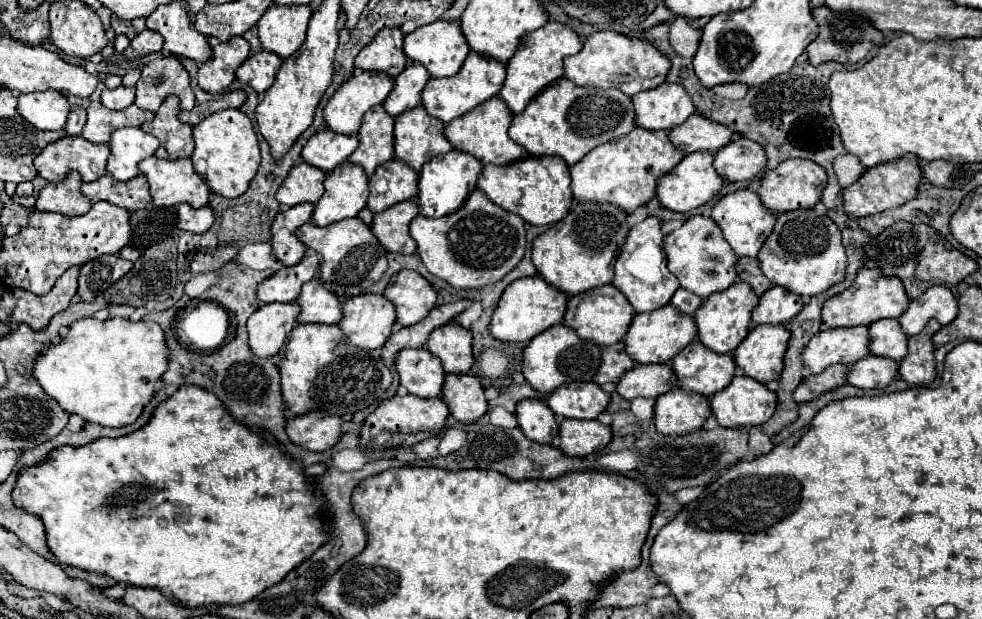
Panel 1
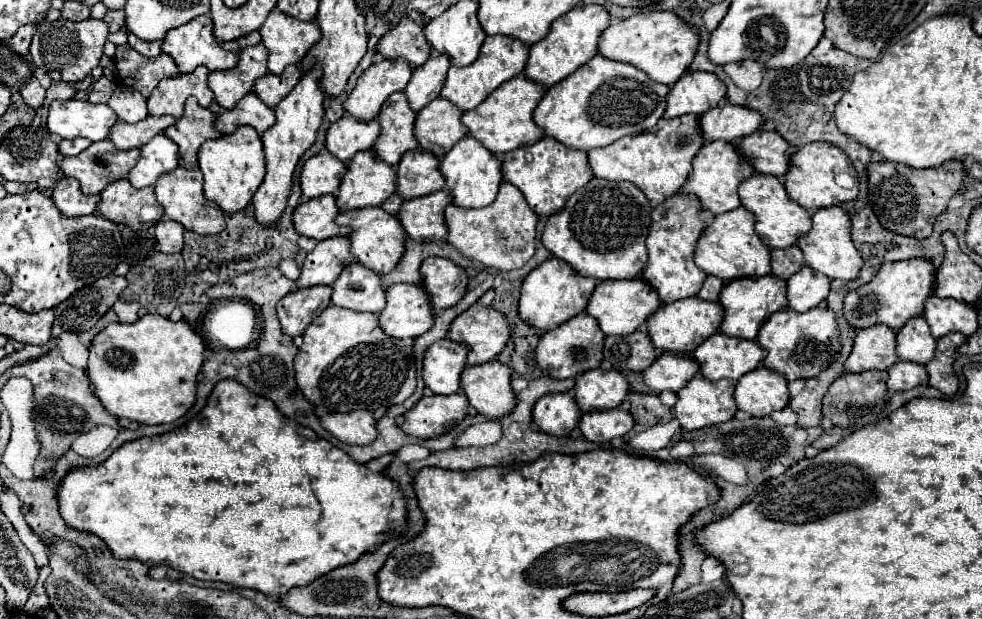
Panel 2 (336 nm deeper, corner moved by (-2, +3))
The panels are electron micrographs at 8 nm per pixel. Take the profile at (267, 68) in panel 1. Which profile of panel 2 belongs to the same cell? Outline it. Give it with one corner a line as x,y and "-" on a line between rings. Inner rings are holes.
287,66
283,74
265,74
255,82
255,94
269,106
275,108
299,82
301,72
297,66

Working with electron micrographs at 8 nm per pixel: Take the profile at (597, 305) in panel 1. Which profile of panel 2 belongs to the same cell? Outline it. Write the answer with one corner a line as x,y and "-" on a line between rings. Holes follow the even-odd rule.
633,278
633,280
603,280
595,286
591,300
587,304
587,314
593,316
601,330
609,336
625,336
633,334
657,308
661,306
659,294
643,280
643,278

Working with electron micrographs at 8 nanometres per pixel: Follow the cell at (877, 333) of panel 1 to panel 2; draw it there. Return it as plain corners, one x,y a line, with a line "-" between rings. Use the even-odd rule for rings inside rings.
923,316
911,318
901,330
897,330
897,356
917,364
927,364
935,352
935,338

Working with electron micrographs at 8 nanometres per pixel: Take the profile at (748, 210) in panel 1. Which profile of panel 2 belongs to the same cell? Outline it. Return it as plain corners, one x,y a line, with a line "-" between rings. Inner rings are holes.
753,174
745,182
741,182
739,198
741,204
751,214
755,214
755,232
767,248
789,248
797,242
801,234
805,234
811,228
811,214
793,200
789,200
783,182
777,176

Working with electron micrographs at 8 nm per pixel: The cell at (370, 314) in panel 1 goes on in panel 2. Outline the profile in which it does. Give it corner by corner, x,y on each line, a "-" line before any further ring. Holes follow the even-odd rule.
393,284
385,290
387,306
377,314
381,330
393,338
417,338
433,326
433,310
417,284

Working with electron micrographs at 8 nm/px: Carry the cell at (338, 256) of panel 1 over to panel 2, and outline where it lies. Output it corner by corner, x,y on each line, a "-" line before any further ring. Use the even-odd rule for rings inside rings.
373,206
373,208
341,212
335,222
339,226
351,228
351,234
347,238
351,240
351,254
355,256
355,260
359,264
367,266
369,270
373,270
377,274
387,274
397,266
397,262
403,254
403,242
405,242
405,232
401,230
397,216
387,214
381,206

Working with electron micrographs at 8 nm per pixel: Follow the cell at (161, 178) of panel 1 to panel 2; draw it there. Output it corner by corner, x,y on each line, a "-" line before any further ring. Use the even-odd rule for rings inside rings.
177,168
169,174
161,174
161,178
155,184
157,202
165,210
165,218
181,222
187,230
193,230
197,234
219,234
225,228
225,214
219,206
213,206
203,194
203,174
201,170
185,170

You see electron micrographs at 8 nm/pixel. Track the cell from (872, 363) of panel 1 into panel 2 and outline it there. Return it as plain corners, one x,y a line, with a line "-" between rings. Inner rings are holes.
895,362
889,370
889,380
887,380
887,388
889,392
899,392
899,390
909,390
915,388
919,384
927,384
927,372
925,366
915,364
915,362

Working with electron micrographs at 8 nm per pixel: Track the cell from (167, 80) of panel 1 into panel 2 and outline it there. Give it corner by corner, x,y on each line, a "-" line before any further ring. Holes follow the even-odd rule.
197,68
193,74
177,74
175,78
161,78
153,88
153,94
147,100
151,116
171,114
179,118
183,114
183,104
189,96
195,96
197,102
207,108
213,100
213,92
207,88
207,68

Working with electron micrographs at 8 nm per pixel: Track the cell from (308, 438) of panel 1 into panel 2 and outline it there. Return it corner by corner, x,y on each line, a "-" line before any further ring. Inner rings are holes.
357,410
357,412
335,412
321,418
321,426
333,434
343,444
369,444
377,438
377,428
371,412

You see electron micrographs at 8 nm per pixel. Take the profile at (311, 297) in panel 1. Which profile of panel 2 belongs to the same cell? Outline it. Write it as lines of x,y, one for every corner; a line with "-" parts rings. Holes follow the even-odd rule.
353,262
341,270
337,282
333,282
331,304
357,312
379,312
385,306
385,288
379,276

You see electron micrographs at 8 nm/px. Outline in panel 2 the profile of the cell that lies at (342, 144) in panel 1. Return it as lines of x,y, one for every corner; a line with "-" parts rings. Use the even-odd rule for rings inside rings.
345,114
341,120
333,122
327,130
325,148
339,160
349,162
355,152
369,150
379,136
379,122
377,120
357,120

